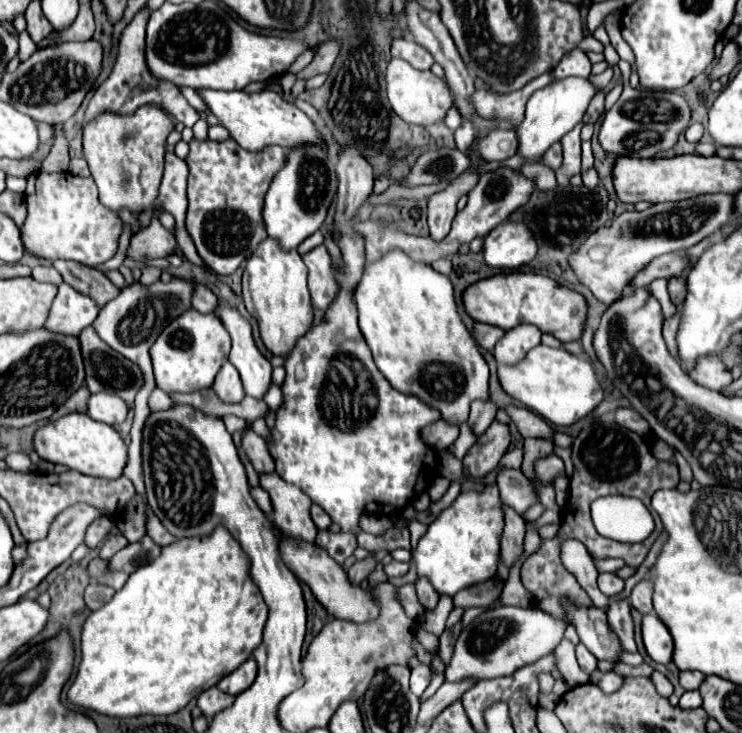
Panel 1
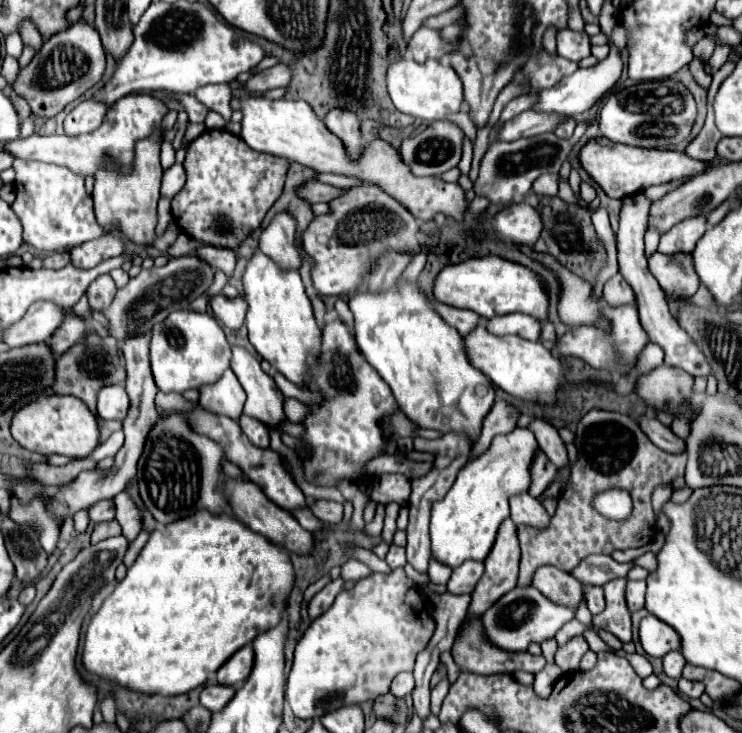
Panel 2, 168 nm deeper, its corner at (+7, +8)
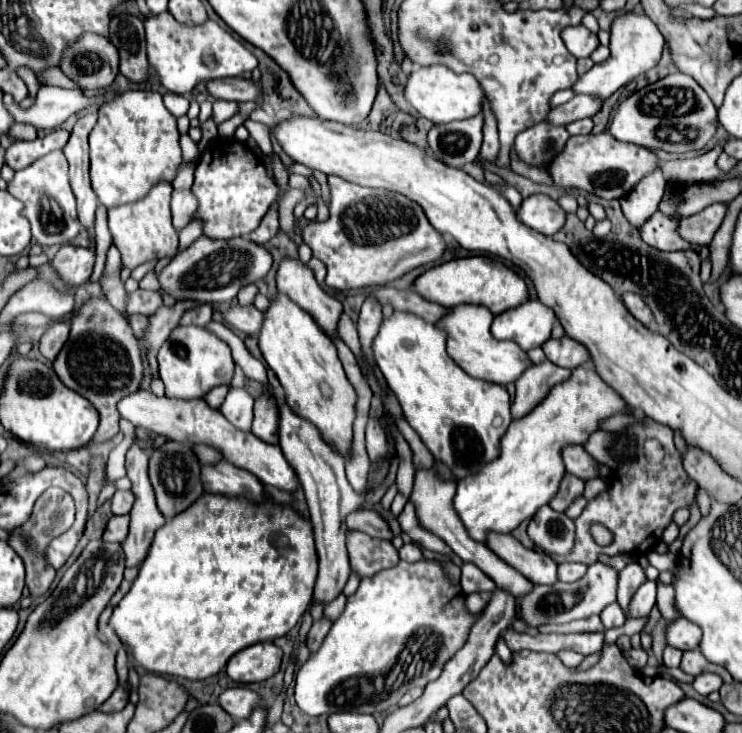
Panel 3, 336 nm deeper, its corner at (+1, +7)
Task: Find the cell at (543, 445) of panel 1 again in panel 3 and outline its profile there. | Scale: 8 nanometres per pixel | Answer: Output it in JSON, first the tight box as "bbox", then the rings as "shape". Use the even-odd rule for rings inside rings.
{"bbox":[548,473,584,511],"shape":[[[564,473],[562,481],[560,481],[560,489],[548,505],[554,511],[564,511],[572,503],[572,499],[582,493],[582,489],[584,489],[584,481],[580,477],[574,477],[572,473]]]}

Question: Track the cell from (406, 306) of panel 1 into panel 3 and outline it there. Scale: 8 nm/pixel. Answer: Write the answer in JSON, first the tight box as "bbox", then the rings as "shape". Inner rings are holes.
{"bbox":[372,311,510,479],"shape":[[[394,311],[390,317],[382,319],[380,331],[372,341],[374,361],[382,371],[388,387],[394,391],[400,407],[404,411],[410,427],[420,433],[426,447],[432,455],[444,461],[452,473],[462,479],[470,473],[480,471],[490,459],[496,459],[500,453],[500,437],[510,425],[510,395],[504,385],[496,385],[484,379],[470,377],[462,367],[454,363],[454,359],[446,353],[448,333],[440,329],[436,323],[428,323],[422,317],[410,311]]]}

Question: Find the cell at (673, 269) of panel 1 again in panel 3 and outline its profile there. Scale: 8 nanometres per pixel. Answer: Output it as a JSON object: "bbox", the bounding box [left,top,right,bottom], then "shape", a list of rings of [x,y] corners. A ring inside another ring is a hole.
{"bbox":[678,203,726,245],"shape":[[[714,203],[702,209],[698,215],[682,217],[678,223],[678,235],[694,245],[710,245],[716,229],[720,227],[726,213],[724,203]]]}

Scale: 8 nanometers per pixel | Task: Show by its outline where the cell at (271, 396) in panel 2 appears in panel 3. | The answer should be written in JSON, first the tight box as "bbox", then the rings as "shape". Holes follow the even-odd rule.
{"bbox":[278,399,399,603],"shape":[[[278,399],[278,435],[280,435],[280,449],[286,455],[288,463],[294,467],[300,485],[306,495],[310,519],[314,525],[314,541],[316,541],[316,553],[318,553],[318,579],[314,589],[314,601],[328,603],[334,597],[342,593],[342,587],[350,575],[350,563],[348,563],[348,551],[346,551],[346,525],[344,519],[348,513],[362,509],[364,505],[376,505],[387,489],[394,483],[399,465],[399,457],[396,455],[390,465],[386,478],[367,495],[358,495],[344,473],[344,459],[324,443],[320,437],[320,431],[310,421],[298,417],[284,399]]]}

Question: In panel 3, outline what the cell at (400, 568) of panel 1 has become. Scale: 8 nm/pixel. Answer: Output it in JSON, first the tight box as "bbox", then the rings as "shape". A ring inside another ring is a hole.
{"bbox":[400,543,422,563],"shape":[[[406,543],[400,547],[400,559],[402,561],[408,561],[408,563],[414,563],[414,561],[420,561],[422,559],[422,549],[414,543]]]}

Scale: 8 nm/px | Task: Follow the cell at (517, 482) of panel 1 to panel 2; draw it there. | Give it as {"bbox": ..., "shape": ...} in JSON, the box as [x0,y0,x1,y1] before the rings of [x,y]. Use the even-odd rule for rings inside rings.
{"bbox":[510,494,550,528],"shape":[[[520,494],[510,500],[510,510],[512,510],[512,522],[516,526],[532,526],[532,528],[548,528],[550,526],[550,514],[530,494]]]}

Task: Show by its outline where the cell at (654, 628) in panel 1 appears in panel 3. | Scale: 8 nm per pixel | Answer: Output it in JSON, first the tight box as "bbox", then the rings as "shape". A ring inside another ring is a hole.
{"bbox":[664,617,702,651],"shape":[[[682,617],[670,621],[664,629],[664,643],[670,647],[676,647],[680,651],[696,649],[700,643],[700,637],[702,637],[700,627]]]}

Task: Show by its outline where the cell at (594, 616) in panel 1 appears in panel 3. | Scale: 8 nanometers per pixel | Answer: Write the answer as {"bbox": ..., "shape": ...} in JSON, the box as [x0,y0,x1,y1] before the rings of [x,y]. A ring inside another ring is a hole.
{"bbox":[486,533,558,585],"shape":[[[490,533],[486,545],[534,585],[550,585],[558,581],[558,565],[544,553],[522,547],[512,535]]]}

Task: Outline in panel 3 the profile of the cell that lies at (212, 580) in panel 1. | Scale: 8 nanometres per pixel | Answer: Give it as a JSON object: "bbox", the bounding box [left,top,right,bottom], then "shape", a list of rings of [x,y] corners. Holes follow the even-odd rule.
{"bbox":[110,495,318,681],"shape":[[[202,495],[190,509],[184,513],[178,513],[172,521],[168,521],[164,527],[160,527],[154,535],[154,541],[150,545],[150,551],[146,559],[140,565],[140,573],[136,581],[132,583],[130,591],[124,595],[124,599],[114,607],[114,613],[110,617],[110,627],[118,635],[118,639],[132,651],[132,661],[134,665],[142,667],[148,673],[156,675],[172,675],[172,677],[184,677],[190,681],[202,681],[208,679],[216,673],[222,671],[222,667],[228,663],[228,659],[254,645],[260,641],[274,641],[276,637],[286,635],[298,619],[304,615],[306,607],[312,601],[312,591],[314,591],[314,581],[316,581],[316,571],[318,571],[318,557],[314,549],[314,533],[312,525],[304,521],[292,507],[282,507],[276,505],[272,499],[266,505],[250,505],[246,499],[226,499],[220,495]]]}

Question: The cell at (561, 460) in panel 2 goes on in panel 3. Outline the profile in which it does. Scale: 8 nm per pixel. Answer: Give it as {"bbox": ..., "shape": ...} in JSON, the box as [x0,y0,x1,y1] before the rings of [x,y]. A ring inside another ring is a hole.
{"bbox":[562,445,596,479],"shape":[[[566,445],[562,451],[562,461],[568,473],[574,473],[582,479],[596,477],[596,461],[584,451],[582,445]]]}

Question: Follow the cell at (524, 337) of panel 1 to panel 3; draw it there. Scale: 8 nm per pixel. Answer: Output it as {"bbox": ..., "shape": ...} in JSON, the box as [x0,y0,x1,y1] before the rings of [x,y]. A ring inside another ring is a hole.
{"bbox":[492,299,556,351],"shape":[[[530,299],[524,305],[508,309],[506,313],[494,317],[492,335],[496,339],[512,339],[524,351],[530,351],[550,339],[554,321],[556,315],[550,307],[542,305],[536,299]]]}

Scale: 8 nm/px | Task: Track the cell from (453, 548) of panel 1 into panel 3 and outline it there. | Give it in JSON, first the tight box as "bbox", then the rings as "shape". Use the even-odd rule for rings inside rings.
{"bbox":[452,367,624,543],"shape":[[[582,367],[574,369],[570,379],[554,385],[540,405],[530,415],[512,421],[500,441],[498,459],[486,463],[478,473],[472,473],[456,483],[456,495],[452,505],[464,523],[468,535],[486,543],[490,533],[512,533],[522,521],[530,519],[538,507],[546,505],[558,491],[558,483],[564,475],[562,447],[570,443],[582,445],[592,431],[598,429],[598,421],[624,409],[622,397],[608,387],[598,373]]]}

